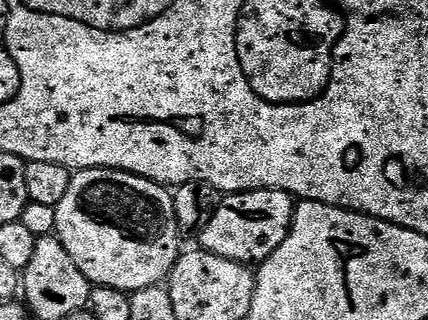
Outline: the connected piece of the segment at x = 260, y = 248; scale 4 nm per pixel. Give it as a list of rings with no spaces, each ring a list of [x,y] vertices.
[[[250,191],[247,195],[234,195],[225,205],[217,206],[210,225],[199,235],[198,243],[207,254],[227,263],[259,265],[270,258],[286,241],[292,228],[294,200],[281,191]]]

